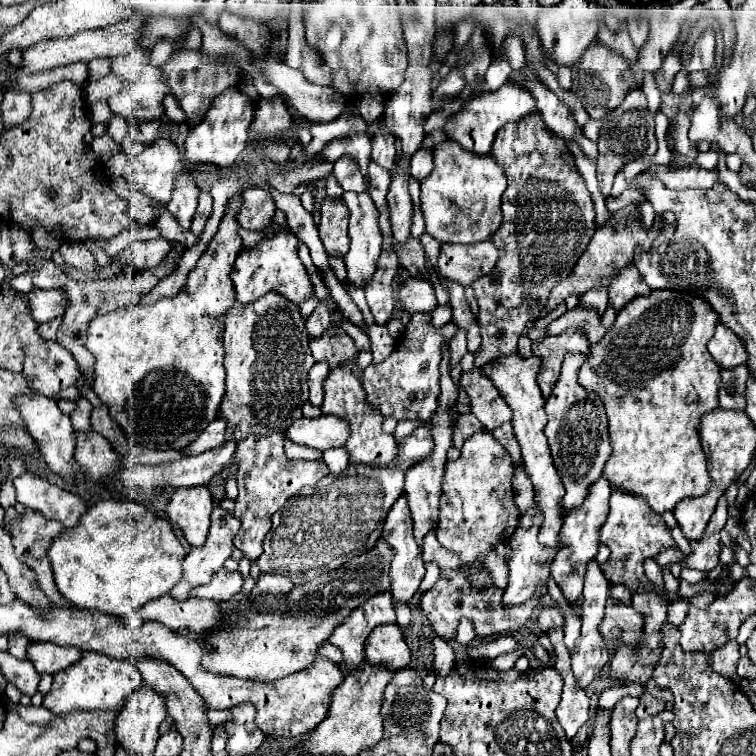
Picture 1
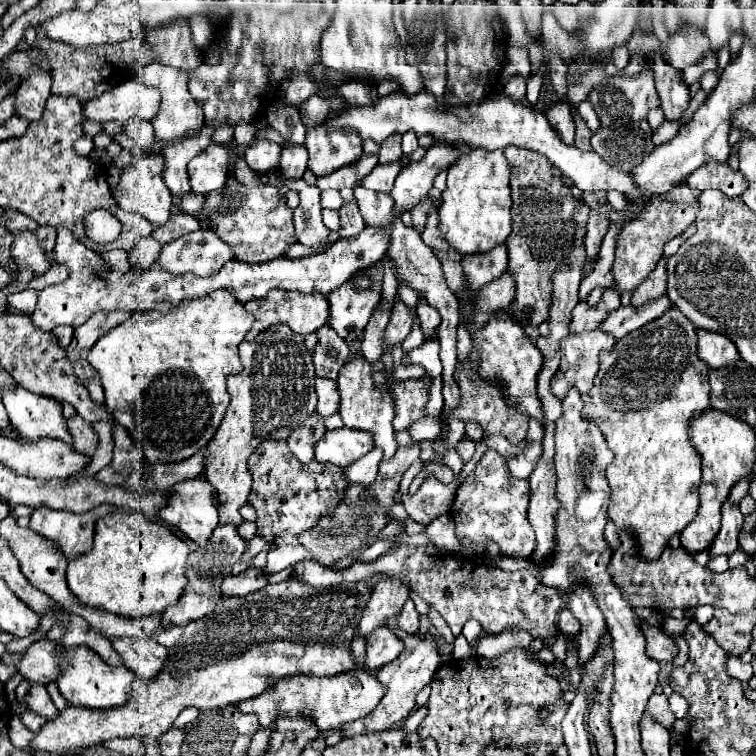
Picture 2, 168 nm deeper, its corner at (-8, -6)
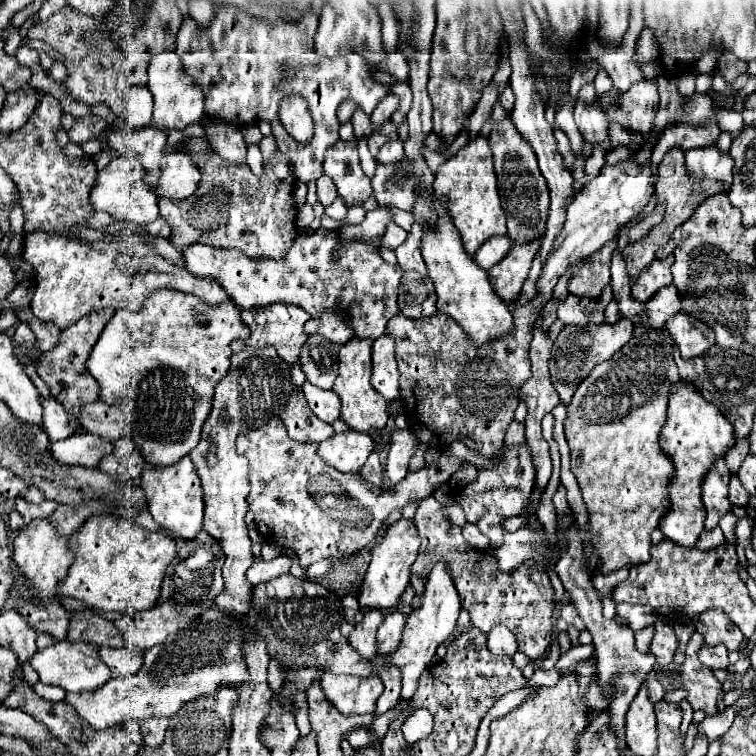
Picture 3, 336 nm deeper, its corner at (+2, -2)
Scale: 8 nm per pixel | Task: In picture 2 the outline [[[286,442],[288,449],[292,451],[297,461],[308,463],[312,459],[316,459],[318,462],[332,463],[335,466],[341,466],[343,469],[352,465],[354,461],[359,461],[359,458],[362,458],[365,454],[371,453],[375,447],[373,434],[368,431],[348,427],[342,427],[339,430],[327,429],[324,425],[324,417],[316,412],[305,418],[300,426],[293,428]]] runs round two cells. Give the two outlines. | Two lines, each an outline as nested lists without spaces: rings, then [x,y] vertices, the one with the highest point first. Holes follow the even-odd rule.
[[[313,412],[311,416],[305,418],[300,426],[293,428],[286,440],[288,449],[292,451],[297,461],[302,463],[311,462],[315,459],[315,444],[322,439],[323,433],[327,431],[324,425],[324,417],[321,414]]]
[[[342,427],[339,430],[327,429],[322,439],[315,444],[314,453],[318,462],[332,463],[344,469],[371,453],[374,447],[373,434]]]

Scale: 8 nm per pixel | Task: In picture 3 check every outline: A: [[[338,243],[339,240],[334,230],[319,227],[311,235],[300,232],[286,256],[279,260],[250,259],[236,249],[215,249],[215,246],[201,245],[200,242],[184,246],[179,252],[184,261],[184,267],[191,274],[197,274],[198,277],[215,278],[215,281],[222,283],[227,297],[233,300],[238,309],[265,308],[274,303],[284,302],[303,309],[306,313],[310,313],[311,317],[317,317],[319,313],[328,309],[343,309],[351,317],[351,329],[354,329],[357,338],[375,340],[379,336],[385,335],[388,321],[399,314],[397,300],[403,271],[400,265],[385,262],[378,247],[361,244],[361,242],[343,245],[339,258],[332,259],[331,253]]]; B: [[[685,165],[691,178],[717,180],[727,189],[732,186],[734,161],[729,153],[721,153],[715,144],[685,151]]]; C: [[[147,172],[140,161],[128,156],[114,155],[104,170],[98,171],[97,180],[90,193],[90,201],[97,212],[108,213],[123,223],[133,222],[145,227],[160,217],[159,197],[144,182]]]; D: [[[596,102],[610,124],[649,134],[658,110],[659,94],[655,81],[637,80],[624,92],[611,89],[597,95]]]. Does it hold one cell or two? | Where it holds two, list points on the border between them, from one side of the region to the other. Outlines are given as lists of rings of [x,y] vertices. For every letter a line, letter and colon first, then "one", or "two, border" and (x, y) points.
A: one
B: one
C: one
D: one

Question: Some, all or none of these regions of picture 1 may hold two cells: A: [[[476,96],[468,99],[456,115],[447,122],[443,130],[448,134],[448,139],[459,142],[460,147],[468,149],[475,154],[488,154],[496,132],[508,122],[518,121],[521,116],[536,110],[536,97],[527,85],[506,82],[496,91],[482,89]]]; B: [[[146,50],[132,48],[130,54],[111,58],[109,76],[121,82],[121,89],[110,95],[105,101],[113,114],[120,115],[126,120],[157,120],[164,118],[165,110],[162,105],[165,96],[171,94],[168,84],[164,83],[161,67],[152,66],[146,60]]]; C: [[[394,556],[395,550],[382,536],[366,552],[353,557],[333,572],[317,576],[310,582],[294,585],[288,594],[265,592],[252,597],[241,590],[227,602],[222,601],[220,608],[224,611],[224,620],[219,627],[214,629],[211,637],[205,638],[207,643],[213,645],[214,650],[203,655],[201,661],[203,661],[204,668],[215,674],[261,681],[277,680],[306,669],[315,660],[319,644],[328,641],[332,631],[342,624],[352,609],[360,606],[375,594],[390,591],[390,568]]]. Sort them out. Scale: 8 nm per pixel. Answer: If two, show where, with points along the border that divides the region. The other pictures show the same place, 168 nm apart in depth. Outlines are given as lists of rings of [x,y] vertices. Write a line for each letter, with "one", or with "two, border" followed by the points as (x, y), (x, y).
A: one
B: one
C: one

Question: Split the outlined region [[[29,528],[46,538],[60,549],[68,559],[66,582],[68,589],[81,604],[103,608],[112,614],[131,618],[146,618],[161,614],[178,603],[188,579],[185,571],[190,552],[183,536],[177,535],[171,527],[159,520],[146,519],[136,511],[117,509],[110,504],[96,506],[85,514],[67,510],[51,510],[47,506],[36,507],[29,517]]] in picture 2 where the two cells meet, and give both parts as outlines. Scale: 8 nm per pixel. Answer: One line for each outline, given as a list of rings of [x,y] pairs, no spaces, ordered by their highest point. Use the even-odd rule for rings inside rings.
[[[101,504],[101,506],[96,506],[85,514],[76,514],[67,510],[51,510],[47,506],[40,506],[36,507],[29,517],[29,528],[52,542],[53,545],[57,546],[57,549],[60,549],[63,557],[71,561],[92,550],[96,522],[107,514],[112,515],[116,509],[117,507],[113,505]]]
[[[116,509],[112,515],[107,514],[96,522],[92,550],[68,562],[66,570],[68,589],[81,604],[103,608],[118,616],[146,618],[153,614],[161,614],[168,607],[178,603],[188,584],[185,575],[191,553],[188,545],[183,536],[177,535],[165,523],[146,519],[140,512]]]

